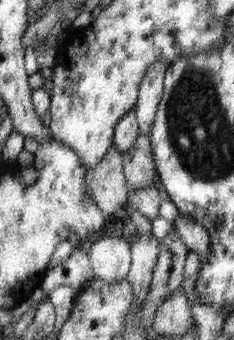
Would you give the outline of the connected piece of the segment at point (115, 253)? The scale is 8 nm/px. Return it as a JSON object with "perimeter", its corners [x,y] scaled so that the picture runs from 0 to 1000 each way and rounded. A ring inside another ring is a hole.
{"perimeter":[[[526,694],[423,700],[385,721],[372,750],[423,821],[483,835],[538,821],[564,759],[556,715]]]}

